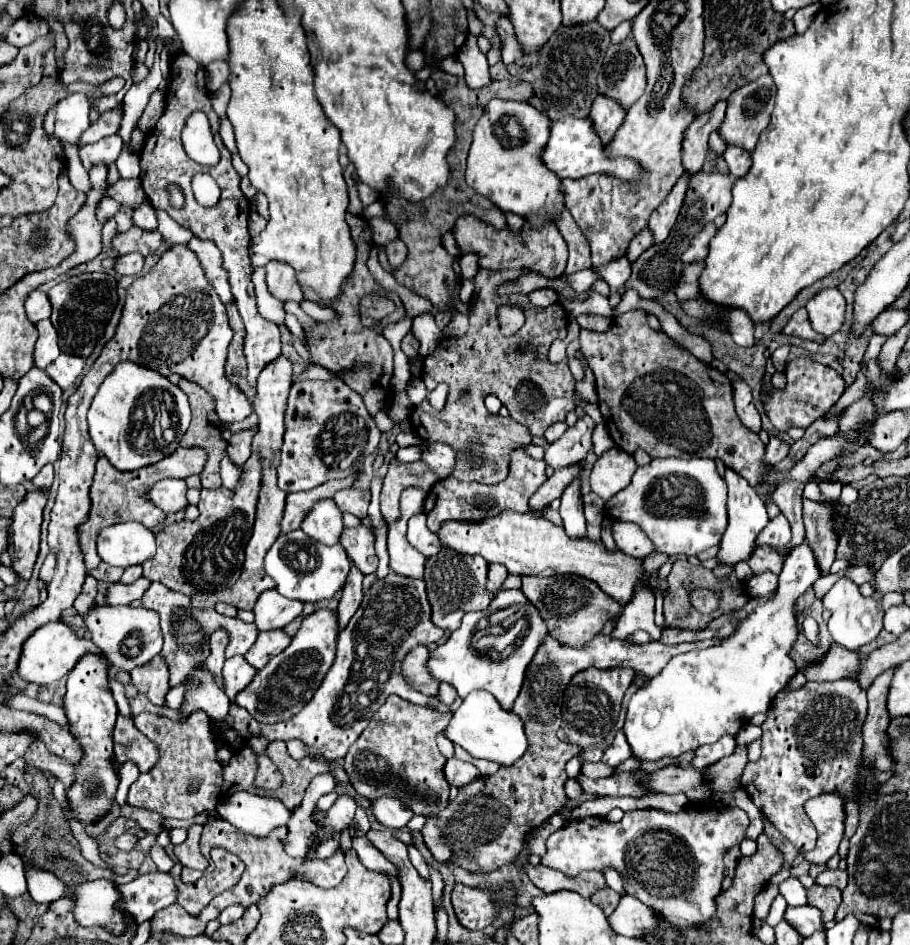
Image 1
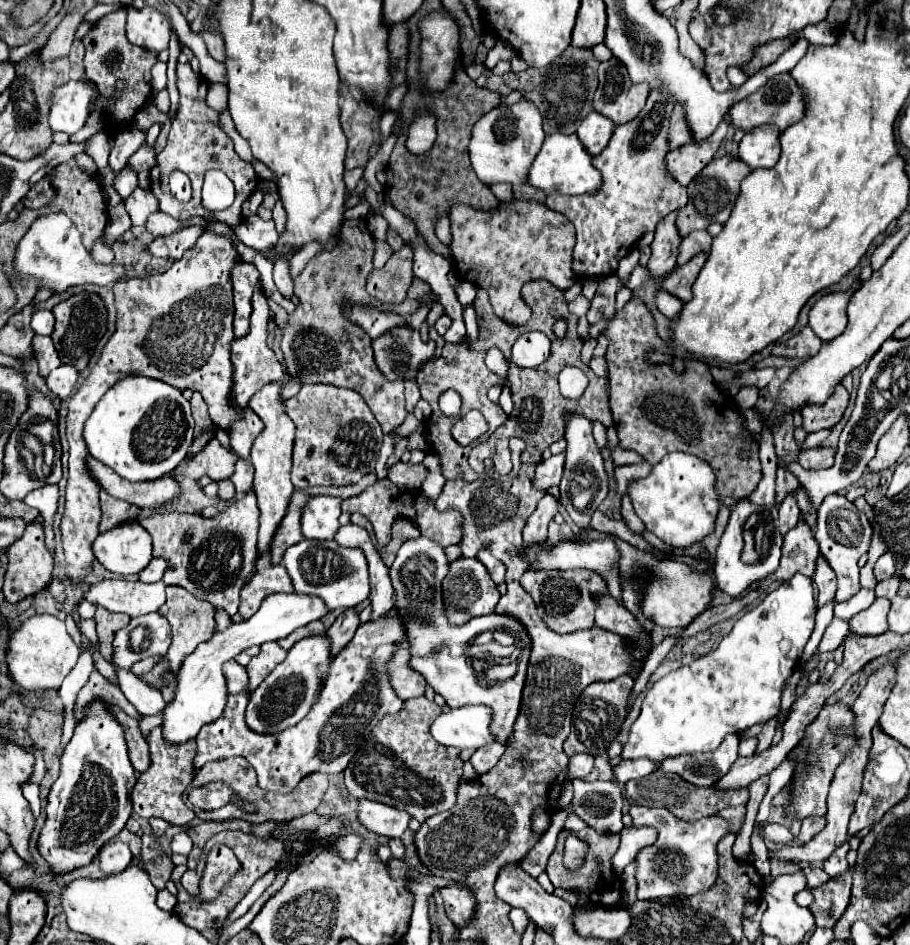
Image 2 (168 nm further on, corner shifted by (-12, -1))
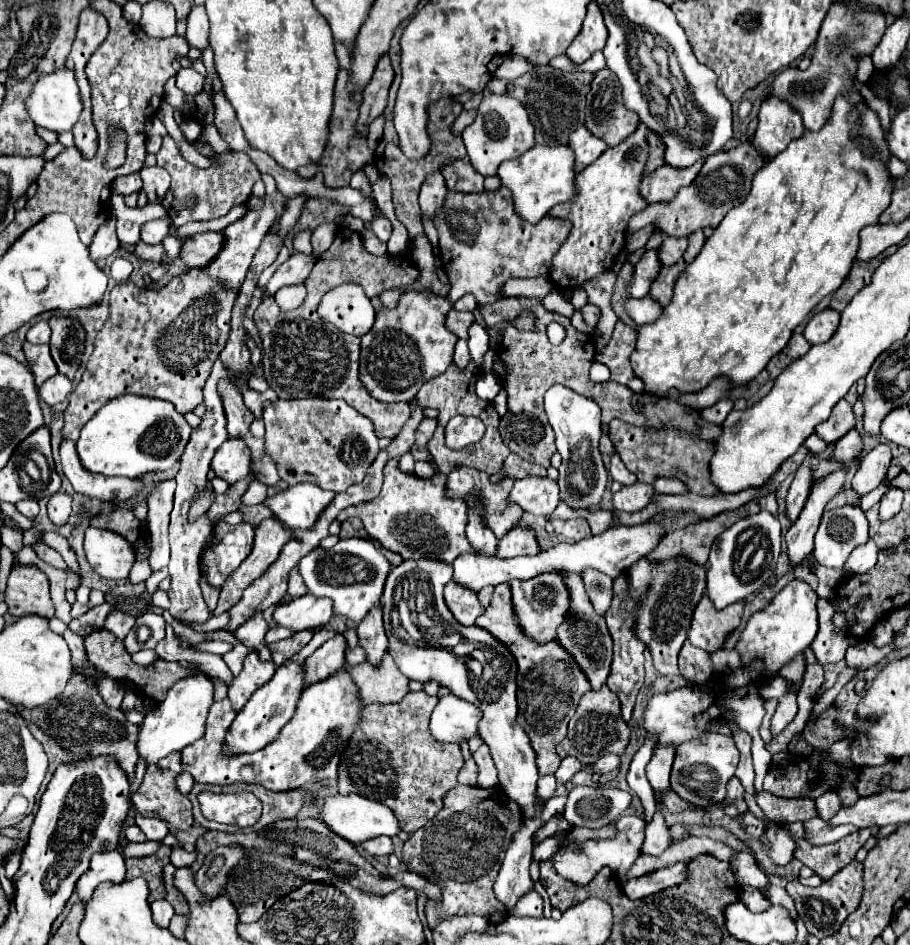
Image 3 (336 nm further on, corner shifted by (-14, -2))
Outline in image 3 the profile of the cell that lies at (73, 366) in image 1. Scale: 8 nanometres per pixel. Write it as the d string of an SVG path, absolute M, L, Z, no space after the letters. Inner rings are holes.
M56 374L50 380L46 380L40 390L42 390L42 394L40 394L42 400L52 406L52 404L62 402L74 390L74 386L72 386L72 380L68 380L62 374Z

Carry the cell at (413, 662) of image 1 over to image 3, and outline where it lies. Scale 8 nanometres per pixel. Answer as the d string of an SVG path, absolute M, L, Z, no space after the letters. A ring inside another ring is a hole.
M390 654L384 656L380 666L362 662L358 666L352 666L350 672L352 680L360 688L360 698L364 706L370 706L374 702L400 702L408 694L410 680L396 668L396 662Z

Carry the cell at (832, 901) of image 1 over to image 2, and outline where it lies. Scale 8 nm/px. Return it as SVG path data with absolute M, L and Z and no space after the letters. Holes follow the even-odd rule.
M852 870L831 878L828 883L810 889L814 901L810 905L810 913L816 919L818 927L834 927L834 923L842 917L848 907L852 889Z

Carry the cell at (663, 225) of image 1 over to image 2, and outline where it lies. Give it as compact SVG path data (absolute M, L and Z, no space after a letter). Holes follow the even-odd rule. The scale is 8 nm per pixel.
M670 213L656 227L656 237L654 237L652 245L650 245L652 257L650 257L648 265L646 265L652 279L662 279L676 267L680 235L678 235L678 229L674 225L674 219L676 219L676 213Z

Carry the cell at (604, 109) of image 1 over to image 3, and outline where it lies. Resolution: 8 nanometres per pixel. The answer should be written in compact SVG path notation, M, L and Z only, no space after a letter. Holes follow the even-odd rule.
M580 126L576 132L572 132L568 144L576 154L576 172L584 170L608 148L608 144L602 138L594 136L586 126Z

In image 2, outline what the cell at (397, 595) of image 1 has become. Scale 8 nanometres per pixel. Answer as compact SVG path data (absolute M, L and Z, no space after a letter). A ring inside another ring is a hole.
M394 609L378 621L360 625L354 639L330 665L330 675L326 675L318 703L314 703L302 723L288 727L278 735L258 735L250 731L244 721L248 695L228 695L222 717L202 727L196 737L194 771L202 769L208 761L244 757L256 769L258 785L274 793L290 793L298 781L310 773L320 771L332 775L344 771L346 763L364 741L364 731L372 731L384 715L396 713L404 703L392 691L386 671L386 663L396 653L398 641L404 641L404 627Z

